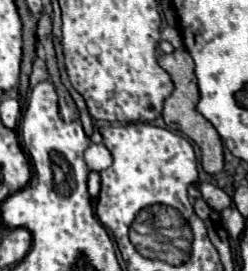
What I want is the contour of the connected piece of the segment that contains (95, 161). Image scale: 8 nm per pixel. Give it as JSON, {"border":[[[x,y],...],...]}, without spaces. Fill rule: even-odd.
{"border":[[[90,145],[84,153],[84,161],[92,171],[102,171],[102,169],[110,167],[112,155],[104,145]]]}

